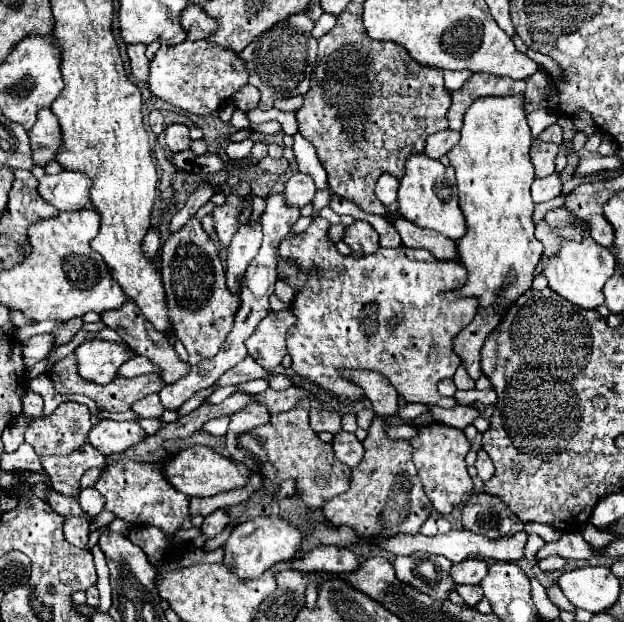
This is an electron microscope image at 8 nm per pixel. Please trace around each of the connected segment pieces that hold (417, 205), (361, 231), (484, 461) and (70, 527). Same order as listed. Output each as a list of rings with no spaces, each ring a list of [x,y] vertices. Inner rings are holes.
[[[414,154],[406,160],[406,174],[400,180],[398,188],[398,212],[402,218],[436,230],[452,240],[458,240],[466,234],[466,218],[458,206],[458,186],[452,166],[442,166],[438,160],[428,158],[426,154]]]
[[[354,222],[352,226],[346,228],[344,238],[342,238],[354,252],[362,254],[374,254],[380,244],[378,244],[378,232],[368,224],[368,222]]]
[[[478,450],[478,460],[476,460],[476,468],[478,468],[478,476],[480,480],[488,482],[490,478],[494,478],[494,464],[488,458],[488,454],[484,450]]]
[[[66,518],[64,522],[64,536],[70,544],[88,550],[88,538],[90,538],[90,524],[84,518]]]

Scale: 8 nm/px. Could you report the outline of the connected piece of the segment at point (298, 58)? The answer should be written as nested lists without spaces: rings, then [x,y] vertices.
[[[306,12],[294,14],[284,22],[278,22],[278,26],[270,28],[262,36],[258,36],[254,42],[250,42],[242,52],[242,60],[246,62],[246,68],[250,72],[250,84],[256,86],[262,94],[258,108],[268,110],[272,108],[276,98],[288,98],[288,96],[300,96],[306,94],[310,88],[310,76],[316,64],[316,46],[318,42],[310,36],[314,28],[314,22],[308,18]]]

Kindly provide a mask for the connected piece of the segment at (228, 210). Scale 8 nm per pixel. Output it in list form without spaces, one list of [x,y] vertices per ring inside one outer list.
[[[228,194],[226,196],[226,204],[224,206],[216,206],[212,210],[212,218],[214,218],[214,230],[222,242],[224,248],[230,246],[232,236],[238,232],[238,218],[242,214],[242,196],[238,194]]]

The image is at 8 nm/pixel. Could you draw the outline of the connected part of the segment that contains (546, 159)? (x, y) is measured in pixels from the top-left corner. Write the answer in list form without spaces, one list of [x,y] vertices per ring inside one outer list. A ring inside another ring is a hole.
[[[538,140],[532,142],[530,158],[536,168],[536,178],[554,174],[554,160],[558,156],[558,150],[560,150],[558,144],[546,144],[546,142],[538,142]]]

